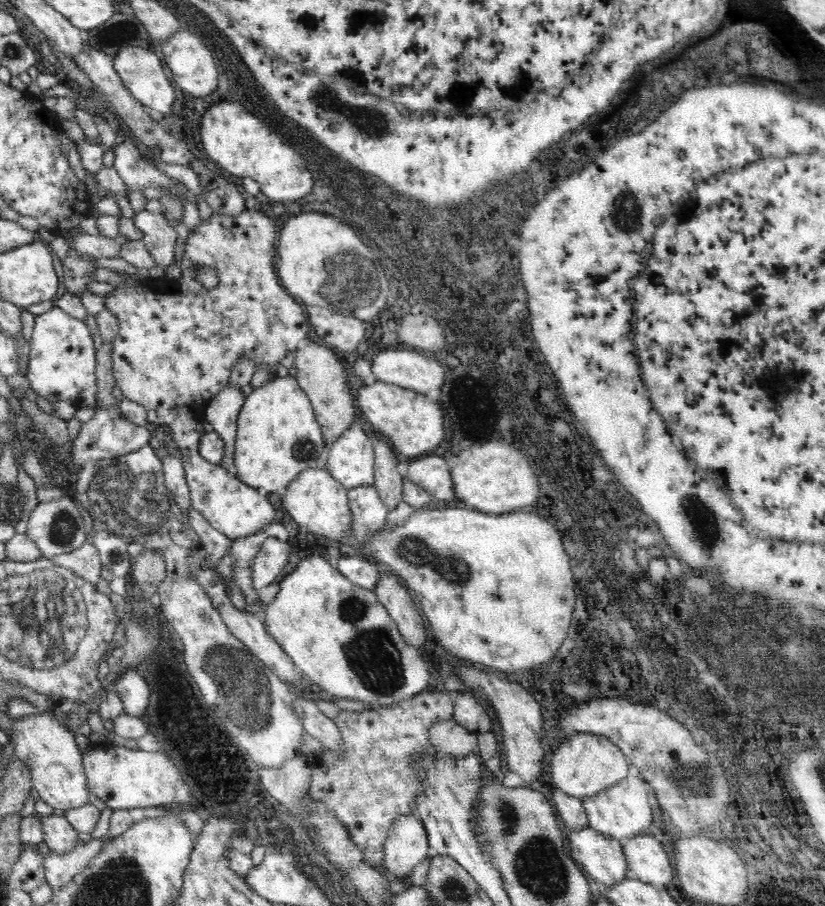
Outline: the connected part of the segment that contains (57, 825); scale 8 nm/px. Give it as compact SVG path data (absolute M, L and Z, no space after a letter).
M52 814L44 818L43 846L47 851L70 854L76 850L78 841L78 832L66 816Z

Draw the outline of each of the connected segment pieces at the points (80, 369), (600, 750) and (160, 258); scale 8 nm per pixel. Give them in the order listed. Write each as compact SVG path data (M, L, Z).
M53 307L34 318L33 330L30 330L30 350L27 354L25 376L37 394L55 404L60 400L76 401L77 408L97 408L99 405L98 377L95 371L94 340L90 328L83 319L66 314L61 308Z
M573 731L567 734L554 745L553 753L551 760L553 784L574 798L594 796L628 776L630 762L626 755L614 742L600 734L593 734L592 731Z
M144 210L135 213L136 225L144 233L143 242L159 265L167 267L175 261L178 232L162 213Z

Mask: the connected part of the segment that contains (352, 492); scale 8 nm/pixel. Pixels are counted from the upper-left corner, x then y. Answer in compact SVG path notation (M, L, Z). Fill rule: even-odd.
M360 483L349 488L350 507L354 511L354 527L358 539L363 539L372 529L377 529L388 516L390 507L382 499L376 483Z

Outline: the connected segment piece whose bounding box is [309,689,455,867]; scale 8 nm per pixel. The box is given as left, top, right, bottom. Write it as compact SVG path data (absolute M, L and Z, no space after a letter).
M422 690L391 705L377 706L362 710L362 712L342 709L333 718L346 740L349 754L334 756L332 753L322 750L318 755L314 755L316 768L312 774L309 790L310 793L314 793L314 797L326 799L326 803L350 827L352 839L358 843L358 847L364 851L364 855L370 863L382 867L390 825L395 822L398 816L415 814L417 810L414 795L419 788L407 768L405 756L412 754L412 752L420 752L420 750L425 750L429 754L434 752L428 743L428 737L426 737L426 727L432 722L452 718L454 701L455 693L450 690Z

